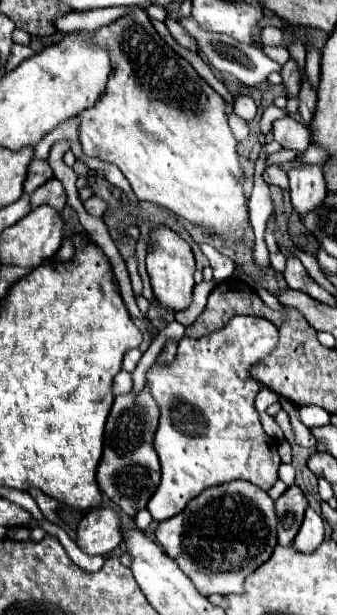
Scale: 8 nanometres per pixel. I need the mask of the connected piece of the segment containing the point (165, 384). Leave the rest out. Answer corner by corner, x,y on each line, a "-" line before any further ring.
235,316
225,328
213,334
203,338
185,336
179,342
173,362
153,364
147,370
147,386
161,412
153,442
161,462
161,482
147,504
147,510
155,520
161,522
173,518
205,488
225,484
229,480
247,480
263,490
269,490
275,484
281,460
277,454
277,442
267,436
261,426
261,418
255,408
255,396
259,394
261,384
251,376
251,370
277,348
277,338
277,328
269,320
257,316

